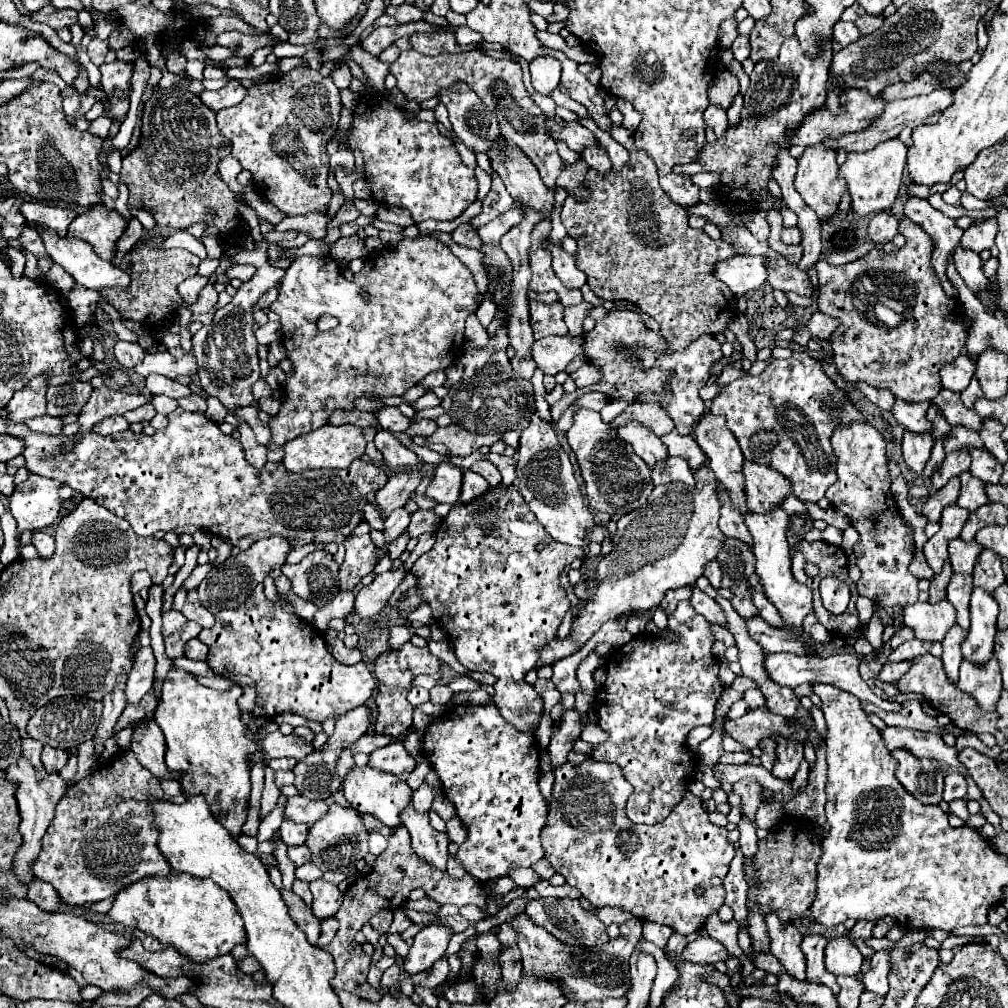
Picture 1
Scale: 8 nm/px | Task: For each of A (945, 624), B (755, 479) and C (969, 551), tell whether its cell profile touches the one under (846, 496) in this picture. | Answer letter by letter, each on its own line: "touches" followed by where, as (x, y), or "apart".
A: touches (909, 604)
B: apart
C: apart

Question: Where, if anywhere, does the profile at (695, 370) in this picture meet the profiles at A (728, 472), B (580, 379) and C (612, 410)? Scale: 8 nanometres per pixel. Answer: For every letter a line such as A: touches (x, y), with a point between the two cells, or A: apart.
A: touches (698, 421)
B: touches (597, 371)
C: touches (620, 400)

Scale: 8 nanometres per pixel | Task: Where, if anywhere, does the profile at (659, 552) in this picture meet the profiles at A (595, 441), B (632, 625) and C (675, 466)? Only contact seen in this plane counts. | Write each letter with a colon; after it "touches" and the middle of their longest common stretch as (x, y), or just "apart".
A: touches (642, 505)
B: touches (637, 614)
C: touches (680, 482)

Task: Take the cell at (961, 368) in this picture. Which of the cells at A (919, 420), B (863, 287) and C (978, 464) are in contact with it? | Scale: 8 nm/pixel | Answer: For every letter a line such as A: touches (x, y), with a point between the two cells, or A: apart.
A: apart
B: touches (944, 365)
C: apart

